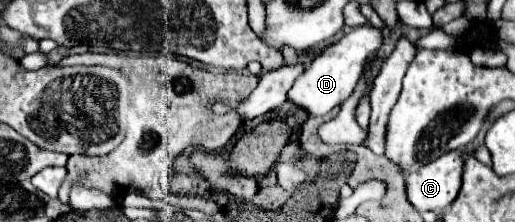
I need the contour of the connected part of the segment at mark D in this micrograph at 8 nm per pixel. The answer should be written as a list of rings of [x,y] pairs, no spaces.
[[[371,24],[353,28],[341,40],[337,40],[321,50],[321,54],[311,62],[311,66],[303,72],[303,76],[299,76],[295,80],[287,98],[293,104],[305,108],[313,116],[325,116],[331,108],[343,104],[351,96],[355,84],[359,82],[359,78],[365,72],[365,64],[379,52],[381,44],[383,44],[381,28],[371,26]]]

